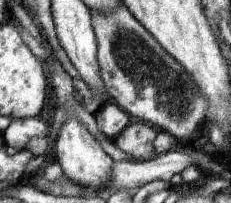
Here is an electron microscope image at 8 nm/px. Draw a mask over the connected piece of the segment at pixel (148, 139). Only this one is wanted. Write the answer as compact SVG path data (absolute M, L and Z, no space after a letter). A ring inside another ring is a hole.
M132 120L128 128L114 139L118 149L128 153L133 160L146 161L156 156L154 141L158 129L150 124Z

